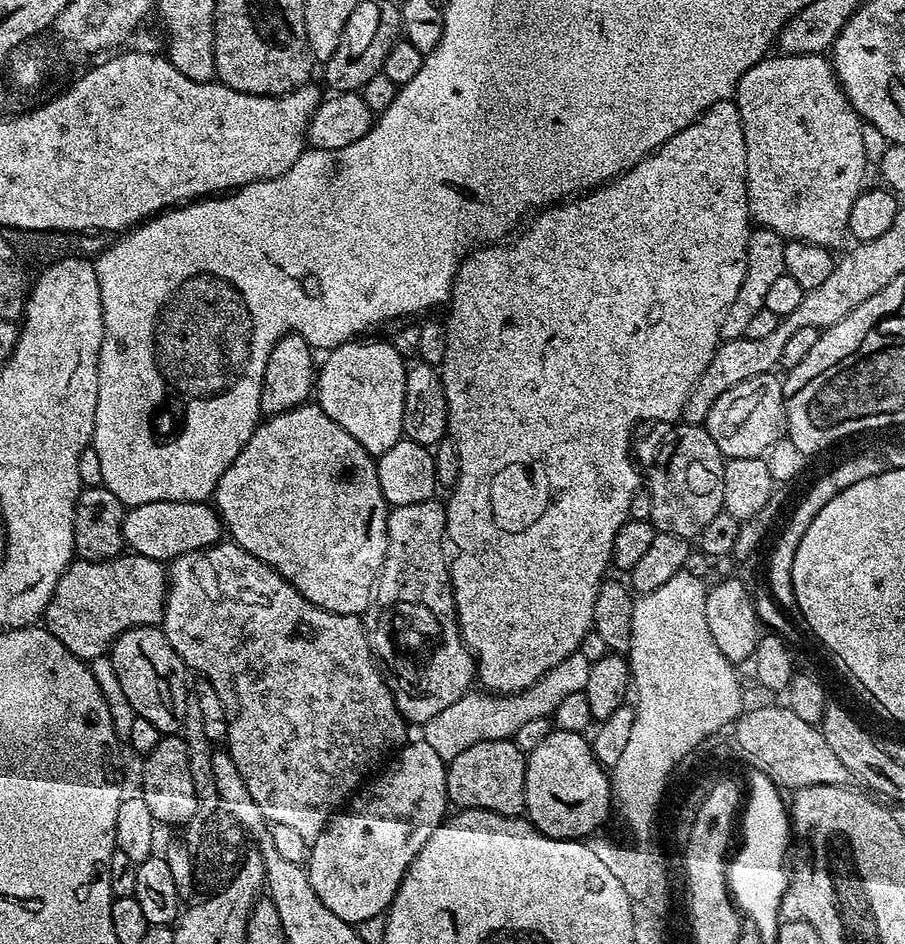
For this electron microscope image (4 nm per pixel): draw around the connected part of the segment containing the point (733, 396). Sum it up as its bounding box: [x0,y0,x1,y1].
[704,373,788,457]

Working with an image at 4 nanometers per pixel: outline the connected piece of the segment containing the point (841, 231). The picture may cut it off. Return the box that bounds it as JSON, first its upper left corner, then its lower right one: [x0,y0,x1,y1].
[734,54,870,249]

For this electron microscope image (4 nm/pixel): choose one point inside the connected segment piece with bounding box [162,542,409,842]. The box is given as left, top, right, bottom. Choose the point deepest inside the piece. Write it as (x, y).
(309, 713)

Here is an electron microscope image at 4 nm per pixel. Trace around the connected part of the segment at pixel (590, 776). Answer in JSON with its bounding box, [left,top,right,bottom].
[524,730,614,840]

